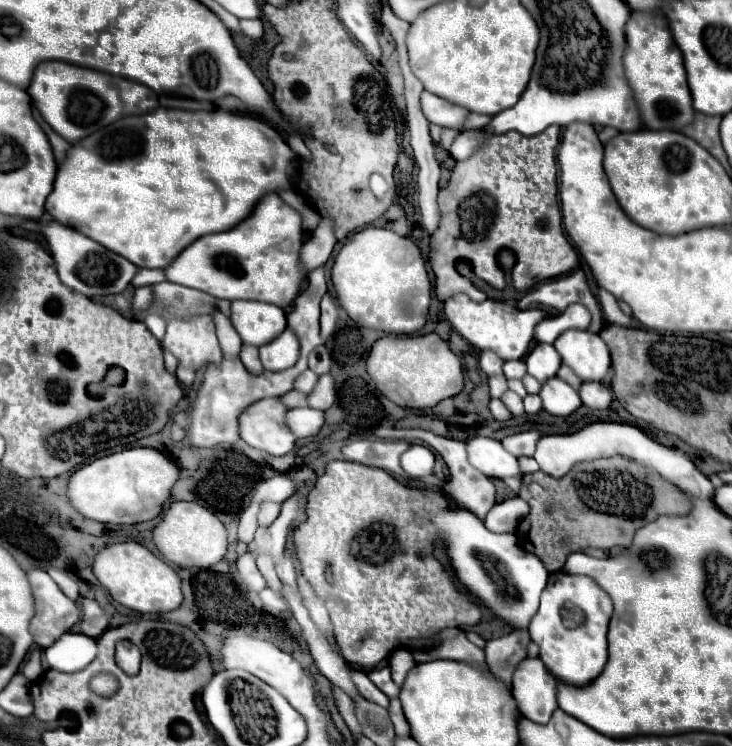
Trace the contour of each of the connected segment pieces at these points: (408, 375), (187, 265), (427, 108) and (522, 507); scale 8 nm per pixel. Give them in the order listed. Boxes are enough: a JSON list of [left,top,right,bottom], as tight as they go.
[[367,332,463,408],[165,194,307,308],[421,92,469,130],[485,496,529,532]]

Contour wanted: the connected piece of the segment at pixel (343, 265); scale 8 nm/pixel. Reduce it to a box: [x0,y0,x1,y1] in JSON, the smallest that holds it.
[331,226,431,334]

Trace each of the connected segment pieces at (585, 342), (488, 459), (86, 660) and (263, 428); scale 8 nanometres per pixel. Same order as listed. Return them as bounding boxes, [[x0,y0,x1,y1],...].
[[553,330,611,382],[467,436,521,478],[43,632,97,672],[239,398,295,456]]

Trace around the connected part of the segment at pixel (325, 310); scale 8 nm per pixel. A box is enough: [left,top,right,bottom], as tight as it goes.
[321,292,339,338]

